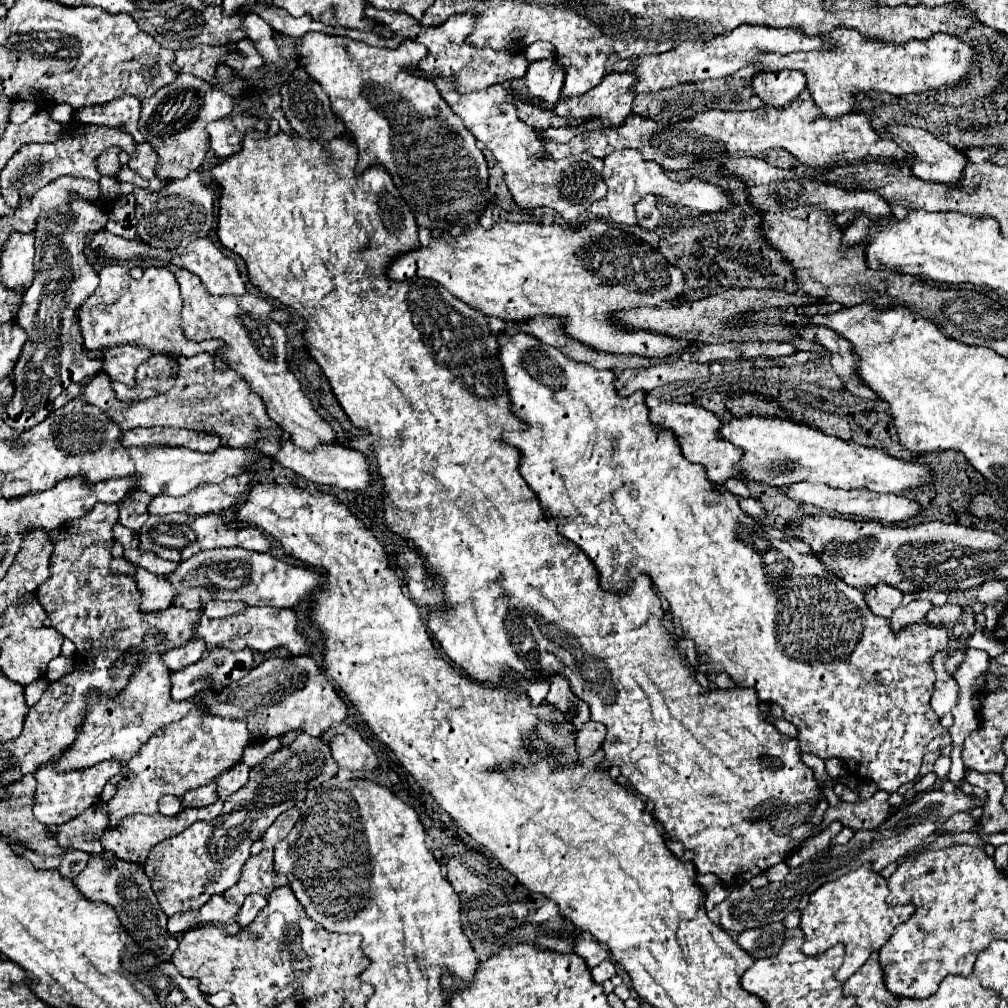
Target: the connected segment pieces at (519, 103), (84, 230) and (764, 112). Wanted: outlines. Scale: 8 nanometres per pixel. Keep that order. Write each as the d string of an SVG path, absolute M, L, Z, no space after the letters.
M508 94L508 100L510 104L516 104L516 110L518 110L518 116L522 122L526 122L530 128L534 128L538 134L548 130L548 128L554 128L554 126L572 126L572 124L580 124L580 118L560 118L558 114L554 114L552 110L544 110L544 108L538 108L536 104L532 102L524 102L512 94Z
M72 196L72 224L60 224L56 216L44 216L36 222L36 278L24 292L18 312L18 324L28 334L28 342L14 368L14 394L4 412L8 424L40 424L52 412L52 404L60 408L74 400L86 384L82 380L102 370L102 360L90 360L82 348L76 308L98 286L98 272L84 254L86 236L104 230L108 214L88 200Z
M802 92L792 104L788 104L788 108L760 108L760 110L748 110L748 112L720 112L720 110L710 110L704 114L698 114L696 118L682 122L682 124L674 124L674 126L666 126L654 120L646 120L640 116L628 116L618 128L610 126L610 124L602 124L602 130L588 130L584 134L578 134L576 138L572 138L572 142L568 144L558 144L552 140L542 140L544 146L544 156L552 158L552 160L560 160L564 156L568 156L568 152L572 154L580 154L580 152L590 152L596 158L606 158L608 154L612 154L614 150L624 150L624 148L634 148L640 150L644 160L656 162L660 164L664 170L674 170L674 172L688 172L690 168L702 168L708 164L722 164L726 162L726 154L734 154L734 152L764 152L770 148L784 148L790 154L794 154L802 164L806 166L834 166L834 164L852 164L854 160L860 162L864 158L900 158L906 160L908 154L902 152L902 148L888 138L880 138L874 128L870 126L870 118L866 114L848 114L848 116L840 116L836 120L828 120L814 104L812 96L808 92Z

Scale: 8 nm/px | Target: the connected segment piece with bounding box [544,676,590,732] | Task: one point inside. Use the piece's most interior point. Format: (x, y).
(573, 709)

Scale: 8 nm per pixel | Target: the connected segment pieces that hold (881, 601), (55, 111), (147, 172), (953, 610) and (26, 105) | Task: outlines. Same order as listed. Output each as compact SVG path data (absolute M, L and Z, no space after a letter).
M878 584L878 586L872 586L872 588L864 588L862 594L864 594L864 600L868 602L868 608L876 616L884 616L884 618L890 618L894 608L904 598L904 594L900 590L888 586L888 584Z
M54 104L54 106L48 108L48 114L50 114L50 118L52 118L54 122L58 122L58 124L66 124L66 122L72 120L74 110L72 110L70 104L58 104L58 106Z
M146 142L146 144L136 144L136 152L132 154L130 158L130 168L142 176L144 180L150 180L154 178L154 168L156 168L156 160L158 160L158 154L156 150Z
M946 603L944 606L933 606L926 614L926 620L930 624L942 624L942 626L952 626L958 622L962 614L962 608L956 604Z
M14 102L10 112L10 122L26 122L36 110L38 106L32 102Z

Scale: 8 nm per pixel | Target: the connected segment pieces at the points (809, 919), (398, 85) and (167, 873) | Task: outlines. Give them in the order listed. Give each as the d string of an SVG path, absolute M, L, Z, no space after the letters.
M864 864L860 870L844 874L838 880L826 882L810 896L810 902L802 912L800 928L806 936L806 942L800 950L808 956L816 956L826 952L830 946L844 944L846 956L840 970L836 970L836 980L846 982L868 960L872 952L878 952L890 940L894 928L914 914L912 904L890 906L886 904L886 896L886 880L880 874L872 872L870 864Z
M310 32L302 38L302 44L296 44L296 50L300 52L300 64L310 72L310 76L322 86L322 90L328 94L330 102L332 102L332 110L334 114L338 114L338 118L346 124L346 130L348 134L352 134L352 138L356 140L358 144L358 162L356 162L356 174L364 172L364 168L372 166L372 164L382 164L394 178L394 184L396 188L400 190L400 194L404 196L404 200L408 202L408 206L412 208L414 216L416 216L416 222L424 228L430 228L434 234L440 234L444 230L448 230L450 234L454 234L456 230L464 230L464 228L474 228L476 222L478 222L478 216L480 212L486 208L486 194L488 194L488 164L484 160L484 154L482 150L476 146L476 138L470 134L470 130L464 126L464 122L460 120L460 116L456 116L452 112L452 108L448 108L446 100L440 96L438 88L430 82L430 80L424 80L420 76L414 76L410 72L406 72L406 68L416 68L418 62L426 56L426 48L414 40L404 40L400 48L396 50L390 50L390 48L372 48L364 42L358 42L358 40L350 40L348 36L324 36L320 32Z
M300 734L294 744L270 754L250 770L246 786L228 796L224 810L216 820L196 822L178 836L172 836L152 848L144 862L144 872L152 880L154 894L162 910L172 916L190 908L204 906L214 894L226 892L238 882L240 870L250 858L250 846L262 838L264 830L286 810L306 798L306 792L338 774L330 748L308 734Z

